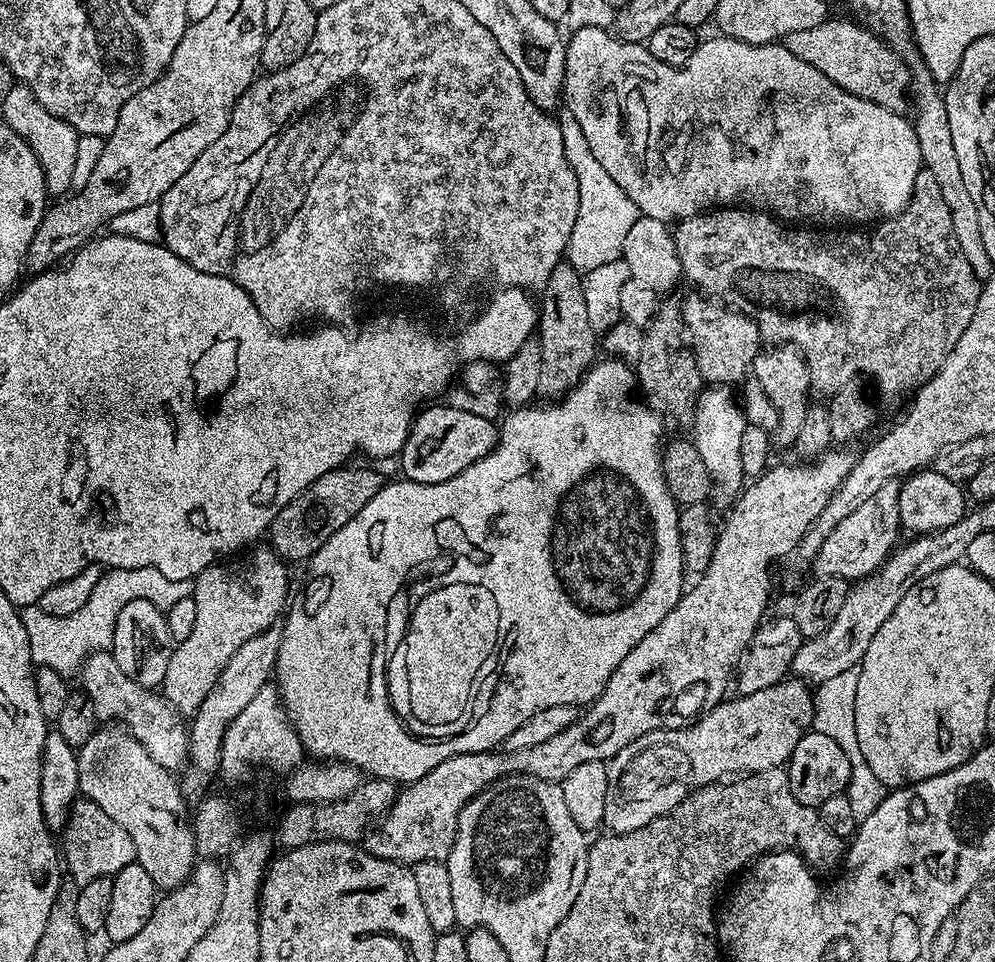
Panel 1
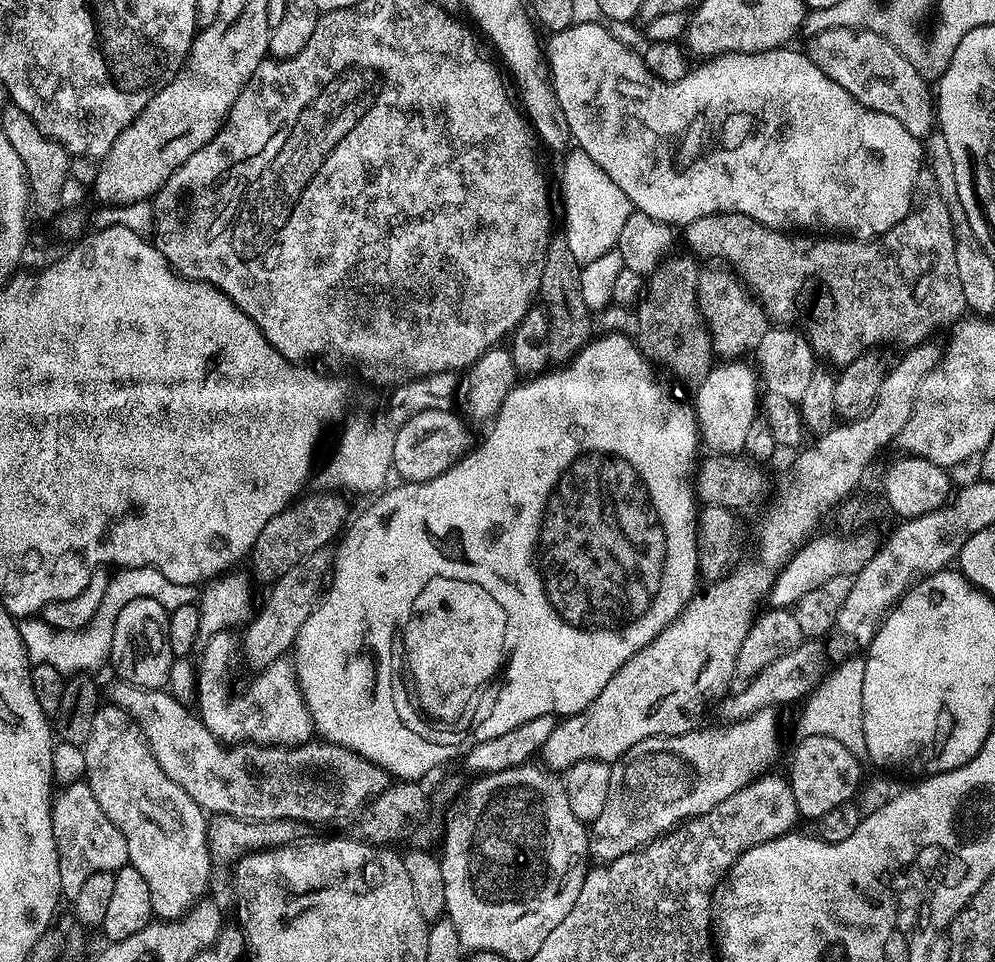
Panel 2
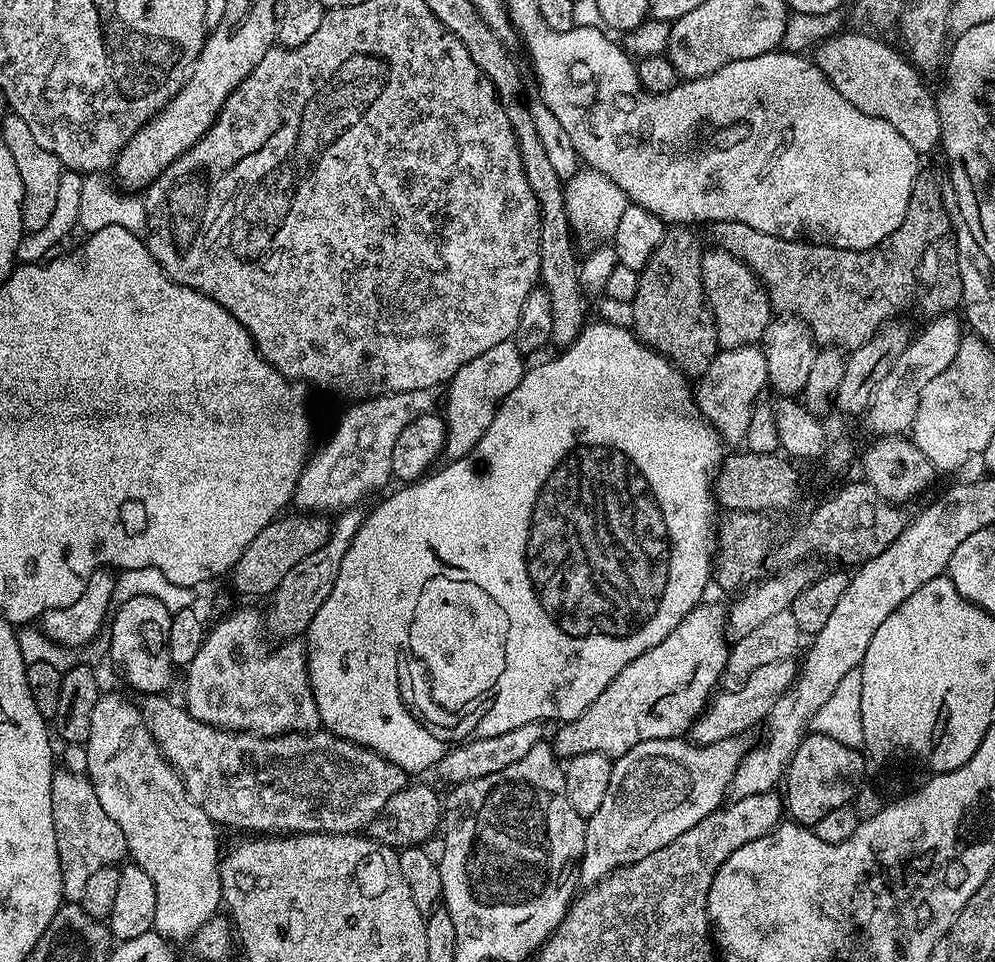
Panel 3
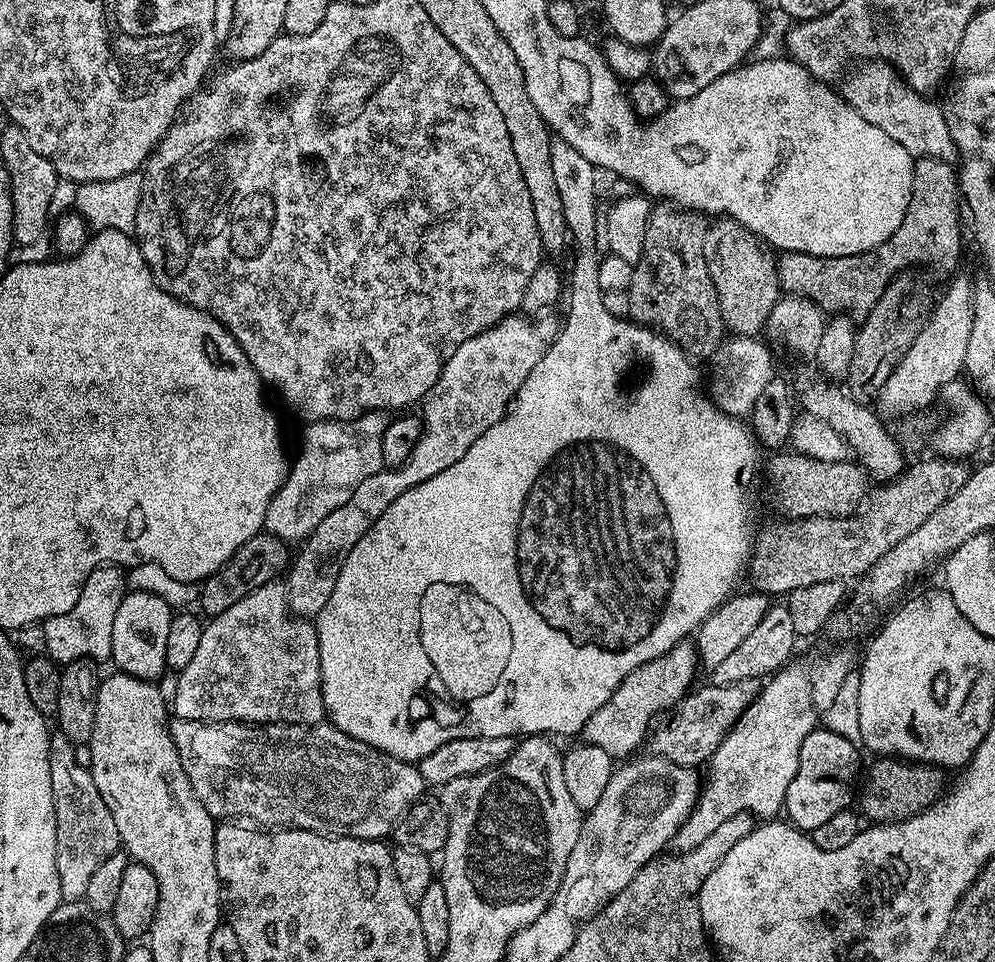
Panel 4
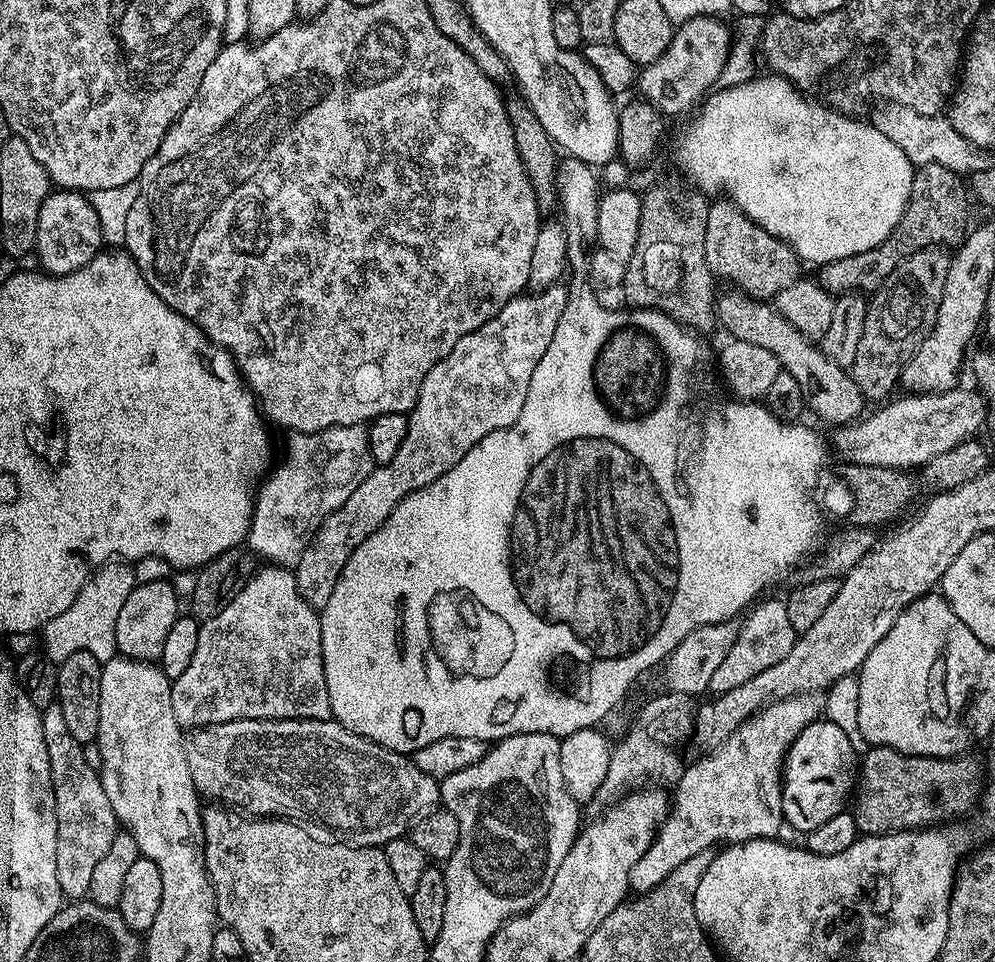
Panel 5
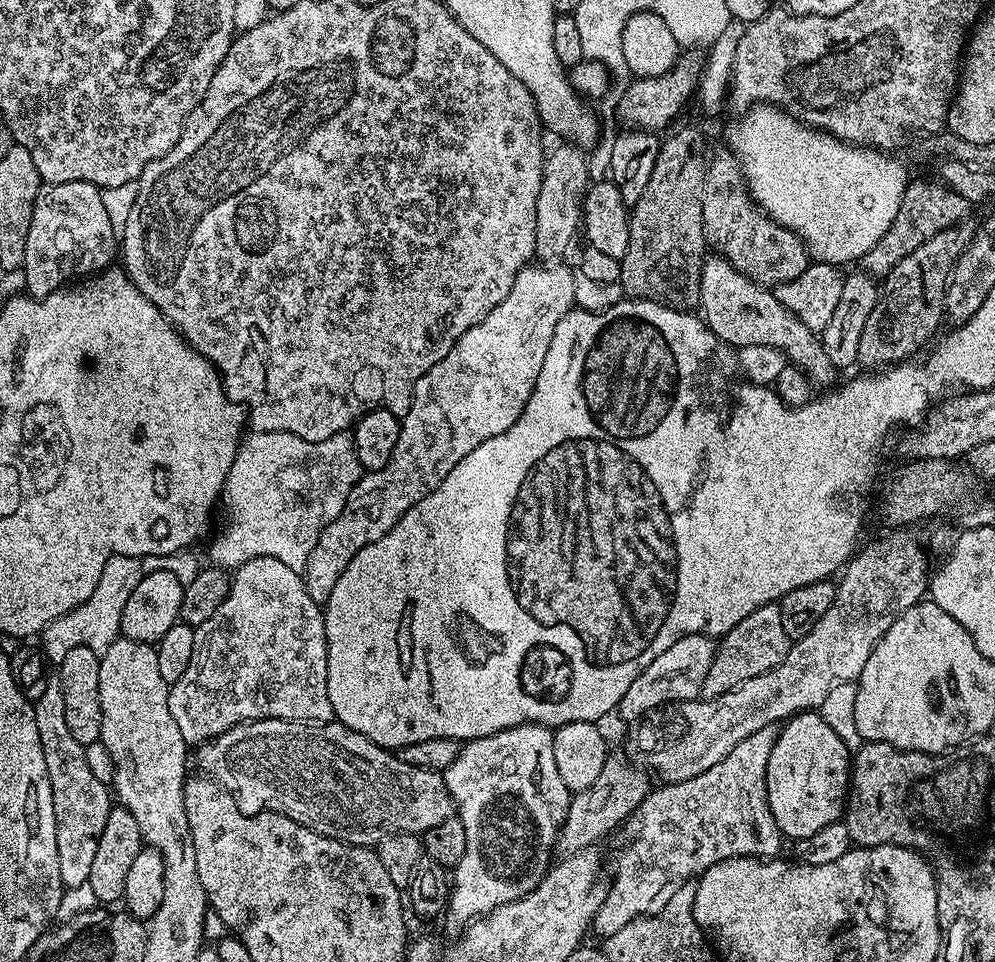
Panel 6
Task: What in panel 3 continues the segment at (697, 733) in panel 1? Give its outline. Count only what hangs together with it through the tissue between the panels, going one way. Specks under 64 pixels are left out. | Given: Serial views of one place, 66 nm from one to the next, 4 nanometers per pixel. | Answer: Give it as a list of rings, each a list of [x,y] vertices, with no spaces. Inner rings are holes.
[[[684,738],[647,740],[615,757],[602,806],[587,817],[584,826],[579,879],[603,880],[616,869],[674,842],[678,834],[721,807],[726,798],[724,792],[726,796],[738,766],[744,761],[746,745],[741,740],[733,738],[713,744],[698,744]]]

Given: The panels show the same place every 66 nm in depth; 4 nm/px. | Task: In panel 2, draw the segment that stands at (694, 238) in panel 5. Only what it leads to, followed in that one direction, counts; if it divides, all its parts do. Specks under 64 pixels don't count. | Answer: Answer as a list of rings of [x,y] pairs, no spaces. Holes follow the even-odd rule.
[[[673,255],[665,259],[664,263],[647,277],[646,291],[635,309],[634,343],[645,360],[657,369],[665,368],[674,379],[681,380],[688,390],[694,390],[702,386],[702,382],[706,382],[706,374],[714,367],[714,353],[712,338],[704,326],[704,321],[700,319],[699,308],[696,307],[700,268],[691,255],[683,255]]]

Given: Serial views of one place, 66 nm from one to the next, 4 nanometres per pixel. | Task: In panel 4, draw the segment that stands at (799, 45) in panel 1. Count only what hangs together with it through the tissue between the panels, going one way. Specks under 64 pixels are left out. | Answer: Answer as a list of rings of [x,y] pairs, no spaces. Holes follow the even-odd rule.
[[[868,58],[861,68],[849,71],[843,77],[844,85],[839,85],[838,91],[844,101],[870,126],[878,126],[878,130],[886,130],[898,146],[902,146],[911,156],[933,156],[949,162],[957,159],[956,143],[950,138],[950,126],[946,126],[944,109],[939,103],[935,104],[927,95],[915,92],[903,76],[891,64],[880,58]]]

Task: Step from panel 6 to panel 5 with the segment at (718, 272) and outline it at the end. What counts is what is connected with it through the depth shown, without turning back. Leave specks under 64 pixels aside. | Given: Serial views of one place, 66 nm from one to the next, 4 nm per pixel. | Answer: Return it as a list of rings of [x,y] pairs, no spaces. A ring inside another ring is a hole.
[[[739,290],[727,291],[721,291],[716,297],[719,327],[724,327],[733,340],[754,342],[754,346],[770,350],[770,354],[778,358],[781,369],[794,374],[809,413],[817,412],[822,419],[829,420],[832,424],[844,424],[852,419],[855,421],[861,415],[862,397],[851,371],[830,362],[819,343],[807,340],[792,323],[782,318],[782,314],[777,312],[771,303],[756,300]]]

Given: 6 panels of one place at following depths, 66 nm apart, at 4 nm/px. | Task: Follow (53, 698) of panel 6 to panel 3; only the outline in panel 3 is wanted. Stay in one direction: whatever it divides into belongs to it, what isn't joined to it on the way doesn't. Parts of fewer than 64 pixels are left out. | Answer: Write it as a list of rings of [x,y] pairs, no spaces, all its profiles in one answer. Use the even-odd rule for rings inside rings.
[[[65,770],[53,771],[52,813],[54,838],[58,842],[58,862],[62,866],[64,899],[78,902],[90,874],[119,865],[128,856],[126,838],[122,830],[118,830],[118,822],[114,822],[114,818],[102,810],[102,802],[98,802],[98,794],[94,794],[94,786],[87,775],[76,775]]]

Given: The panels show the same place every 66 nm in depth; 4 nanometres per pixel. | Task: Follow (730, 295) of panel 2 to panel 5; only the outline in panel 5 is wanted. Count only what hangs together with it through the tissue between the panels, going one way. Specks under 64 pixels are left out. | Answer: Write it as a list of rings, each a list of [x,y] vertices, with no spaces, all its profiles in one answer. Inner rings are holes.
[[[716,198],[708,205],[706,214],[706,262],[710,266],[713,277],[721,281],[729,280],[733,289],[753,296],[756,300],[771,301],[786,286],[794,286],[796,280],[801,279],[802,262],[797,258],[796,252],[786,242],[774,238],[774,234],[768,234],[762,230],[762,226],[748,217],[737,204],[727,198]]]

